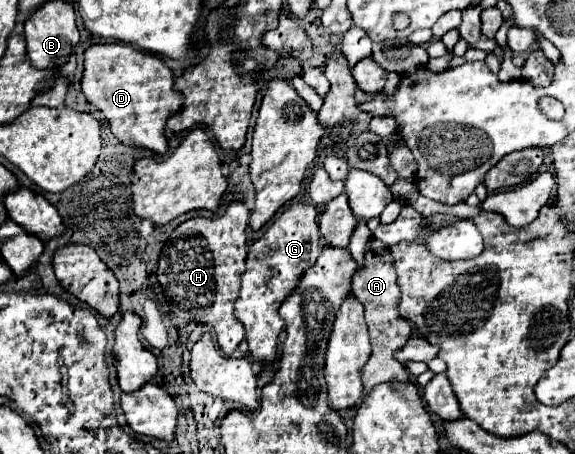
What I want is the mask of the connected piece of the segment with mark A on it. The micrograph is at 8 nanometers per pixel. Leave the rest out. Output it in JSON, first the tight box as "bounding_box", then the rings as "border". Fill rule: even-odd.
{"bounding_box":[353,239,411,397],"border":[[[371,239],[367,243],[367,253],[365,253],[365,267],[359,269],[353,275],[353,295],[357,297],[357,301],[363,305],[365,309],[365,321],[369,327],[369,335],[371,335],[371,345],[373,345],[373,353],[367,361],[367,365],[361,371],[361,381],[363,381],[363,397],[381,383],[393,383],[393,381],[409,381],[409,373],[407,369],[395,361],[395,351],[401,349],[407,339],[411,337],[411,325],[409,321],[401,319],[397,313],[397,299],[399,299],[399,287],[397,287],[397,275],[395,275],[395,265],[393,265],[393,257],[389,253],[389,249],[377,241]]]}

